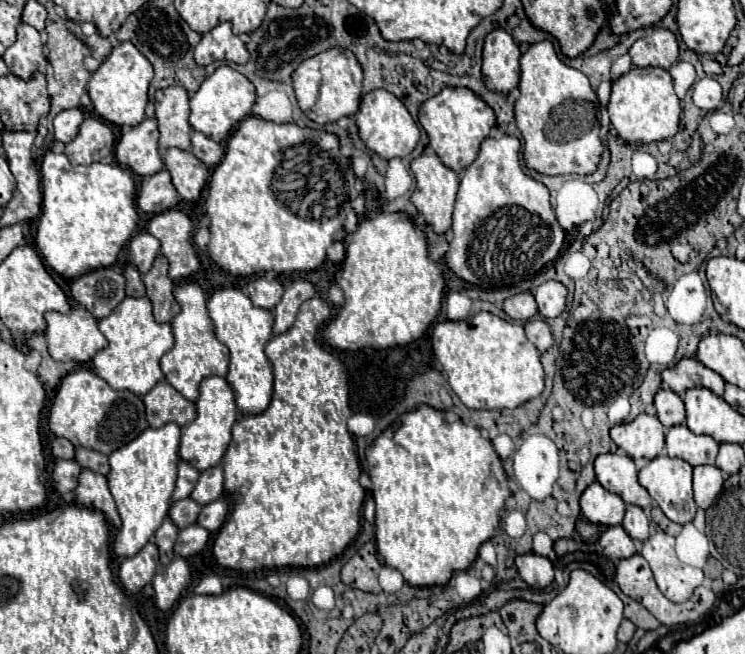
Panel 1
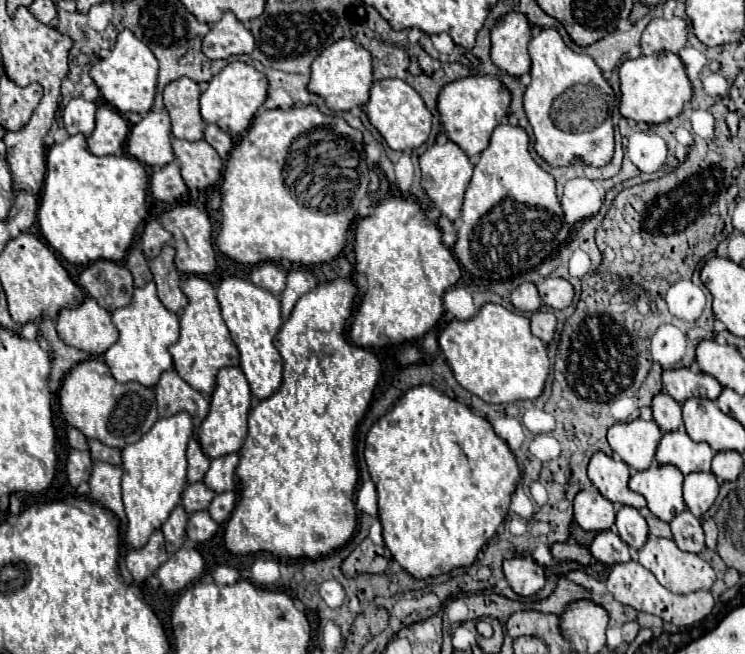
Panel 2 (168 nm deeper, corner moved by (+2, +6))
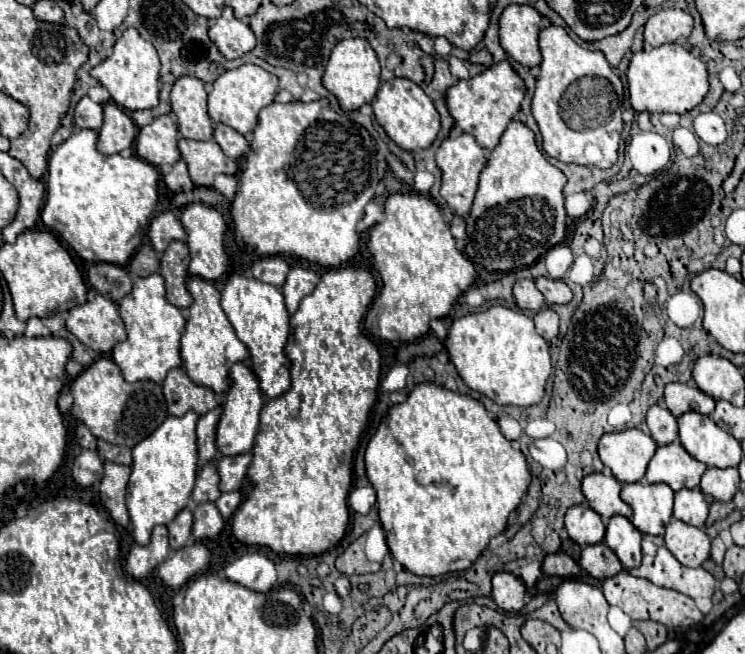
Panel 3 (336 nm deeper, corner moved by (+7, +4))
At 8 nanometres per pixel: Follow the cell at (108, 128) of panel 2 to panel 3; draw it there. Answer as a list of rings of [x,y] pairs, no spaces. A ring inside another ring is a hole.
[[[113,101],[105,105],[105,123],[103,129],[99,131],[99,141],[97,149],[103,155],[113,155],[121,153],[123,149],[131,147],[137,137],[137,125],[133,119]]]

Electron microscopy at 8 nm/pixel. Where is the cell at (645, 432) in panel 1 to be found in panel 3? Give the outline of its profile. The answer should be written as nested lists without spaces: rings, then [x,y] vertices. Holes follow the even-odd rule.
[[[627,429],[619,433],[607,433],[599,441],[599,459],[605,467],[611,469],[613,477],[621,483],[639,483],[645,477],[647,463],[651,461],[657,445],[651,439],[651,435],[639,431],[639,429]]]

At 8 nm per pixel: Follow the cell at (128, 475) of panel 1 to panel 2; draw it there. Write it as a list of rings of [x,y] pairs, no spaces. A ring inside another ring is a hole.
[[[176,413],[166,419],[158,419],[140,441],[122,449],[122,499],[128,517],[126,543],[142,547],[152,531],[156,531],[170,511],[180,503],[182,489],[186,485],[186,445],[194,433],[190,415]]]

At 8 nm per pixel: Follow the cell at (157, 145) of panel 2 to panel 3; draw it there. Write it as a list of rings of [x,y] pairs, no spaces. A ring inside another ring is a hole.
[[[161,115],[151,125],[139,129],[137,155],[155,167],[173,165],[181,157],[177,141],[179,129],[175,119],[171,115]]]

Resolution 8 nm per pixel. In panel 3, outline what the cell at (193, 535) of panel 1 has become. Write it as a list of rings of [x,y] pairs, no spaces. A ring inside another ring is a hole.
[[[211,501],[193,505],[193,517],[195,517],[193,521],[195,539],[213,539],[223,529],[223,517]]]

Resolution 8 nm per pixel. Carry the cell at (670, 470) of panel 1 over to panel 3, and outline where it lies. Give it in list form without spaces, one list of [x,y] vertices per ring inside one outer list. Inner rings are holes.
[[[625,483],[621,499],[633,509],[631,523],[637,531],[647,535],[665,535],[665,527],[673,515],[673,491],[667,485]]]

